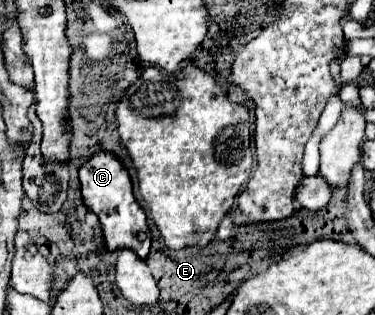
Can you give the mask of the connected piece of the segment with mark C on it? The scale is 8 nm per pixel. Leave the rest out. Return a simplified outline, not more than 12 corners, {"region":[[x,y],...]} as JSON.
{"region":[[110,151],[80,167],[82,197],[106,247],[150,251],[146,213]]}

